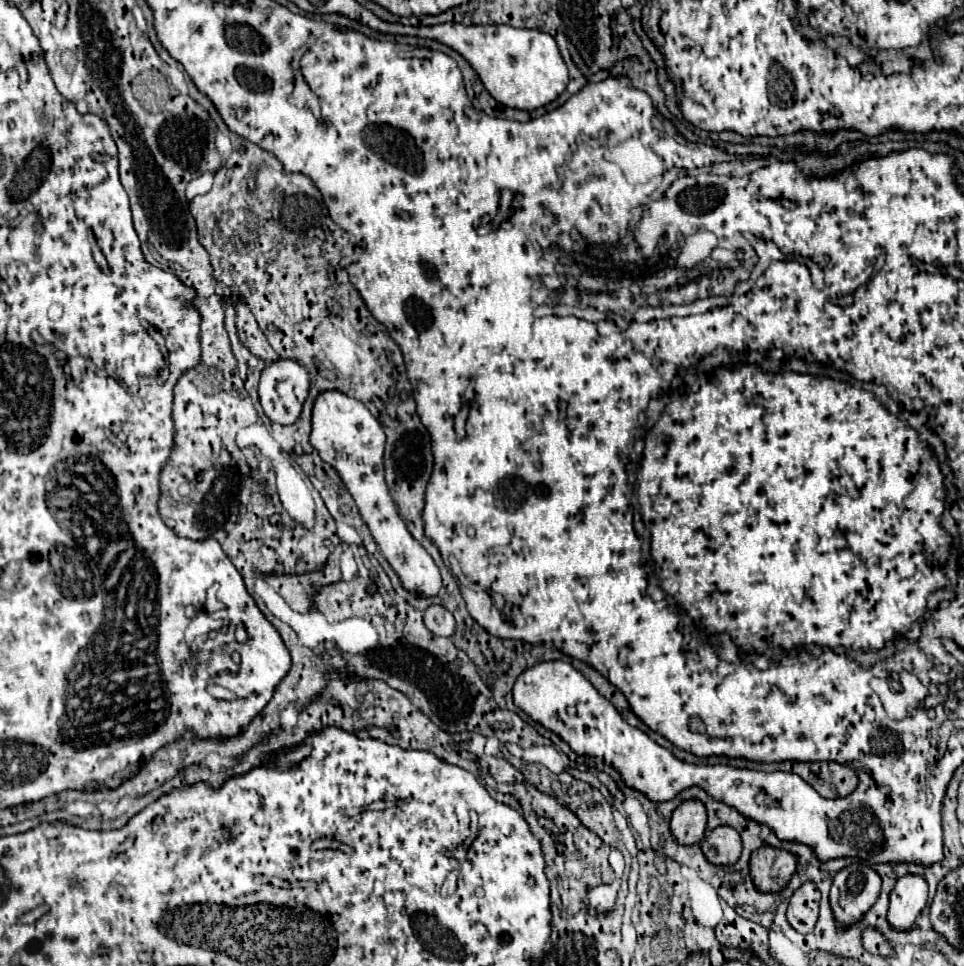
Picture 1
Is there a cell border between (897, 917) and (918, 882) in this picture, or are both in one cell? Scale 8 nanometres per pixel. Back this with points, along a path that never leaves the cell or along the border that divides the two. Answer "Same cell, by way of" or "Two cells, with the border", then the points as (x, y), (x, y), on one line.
Same cell, by way of (905, 900)

